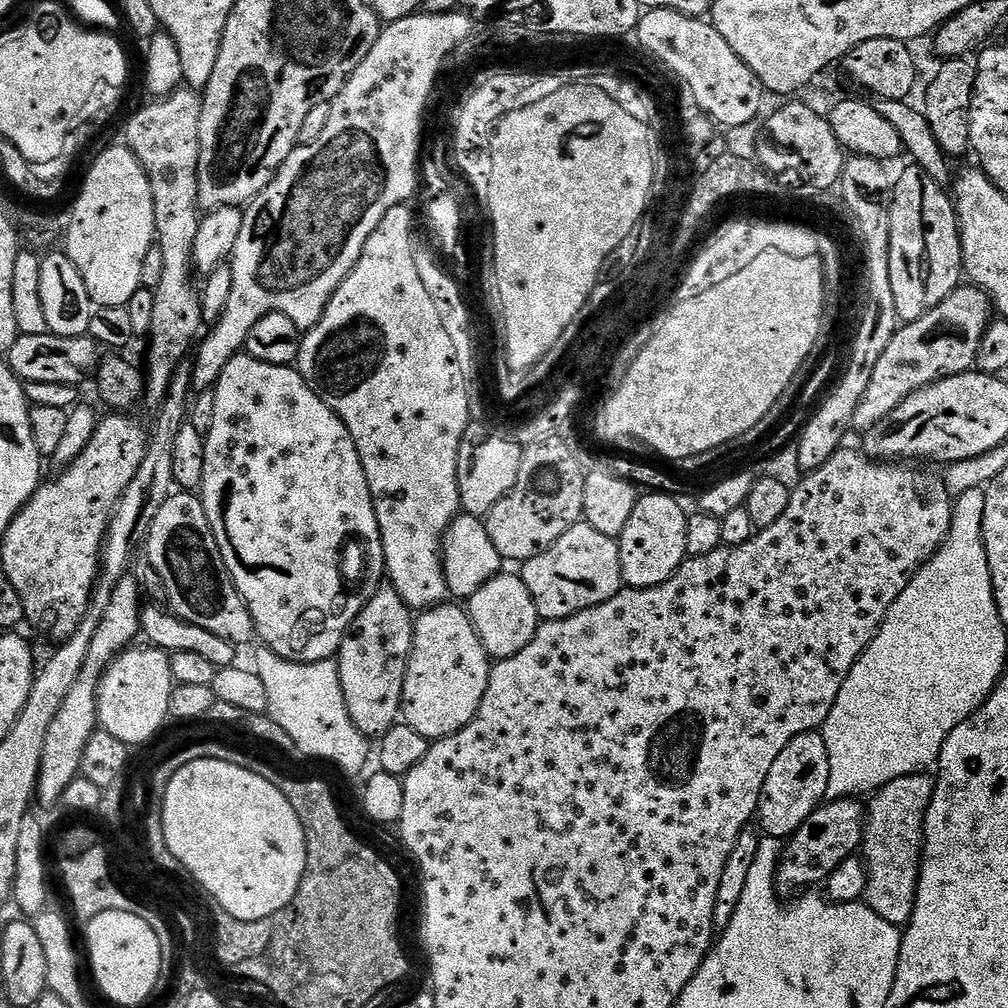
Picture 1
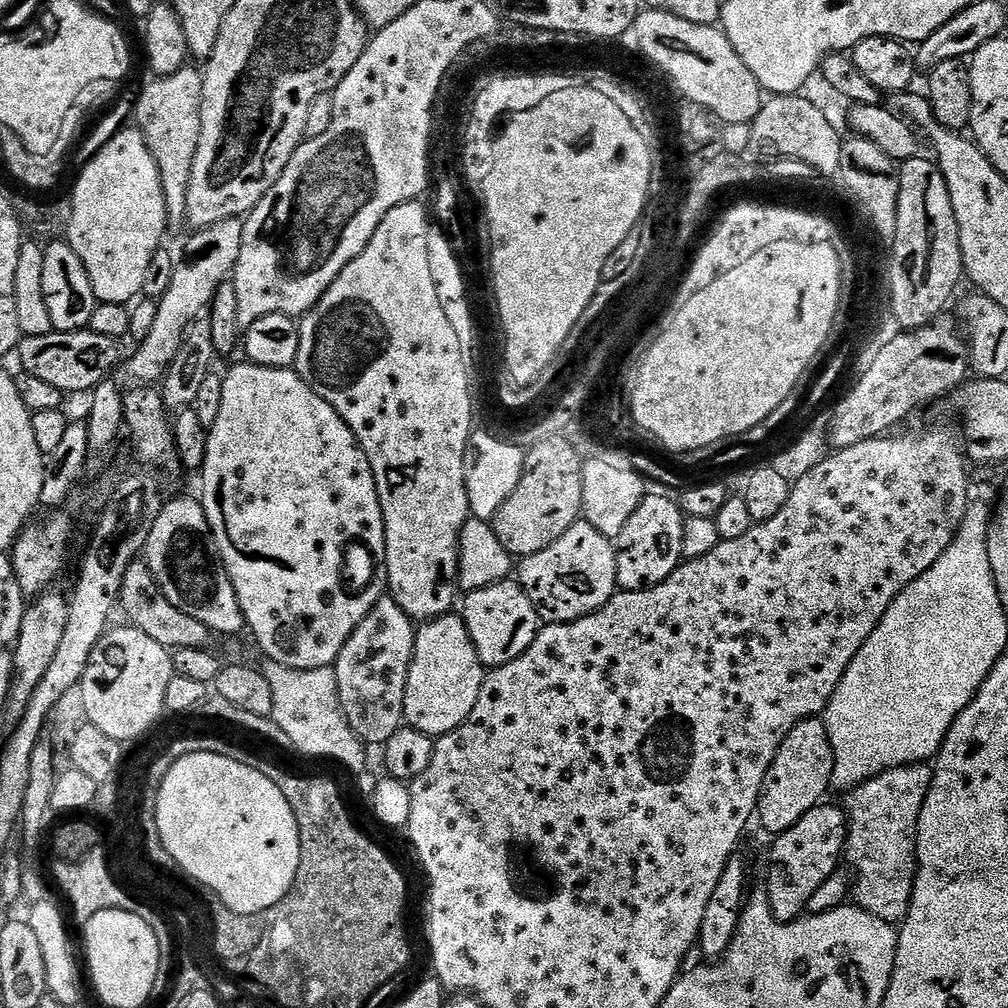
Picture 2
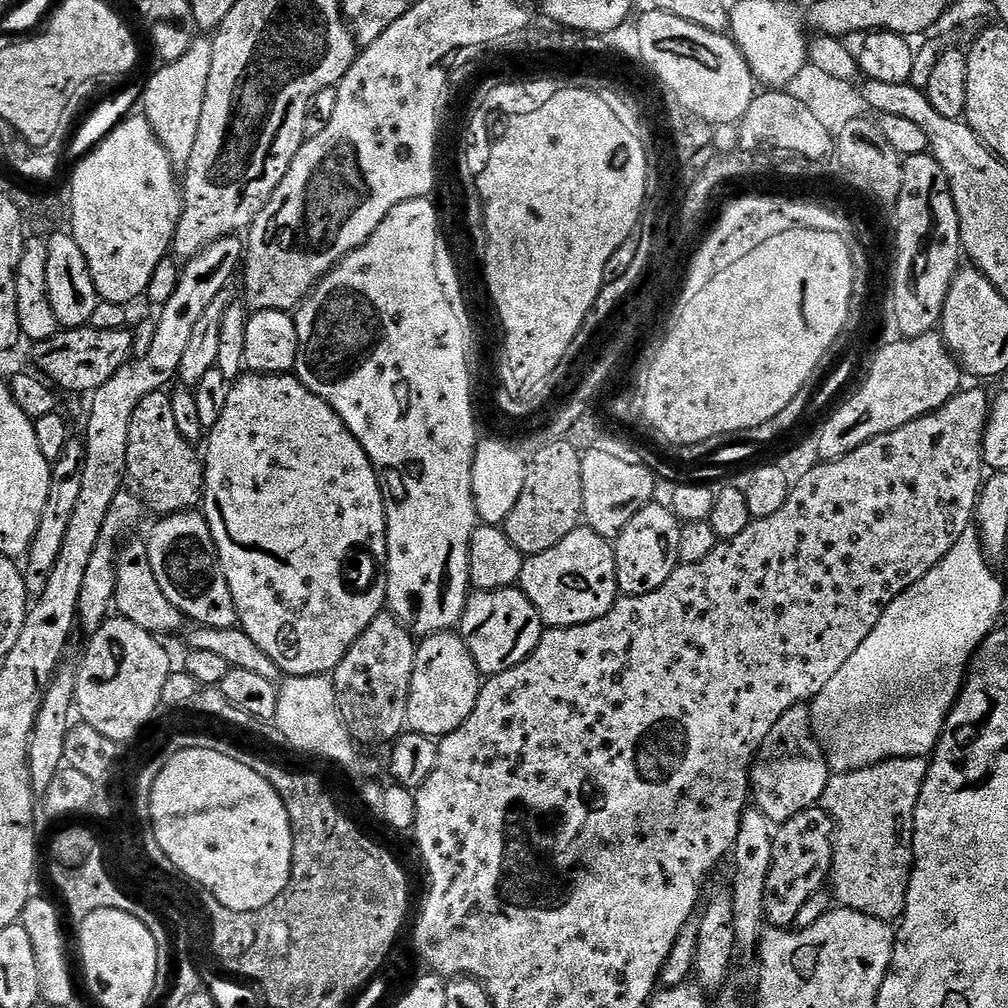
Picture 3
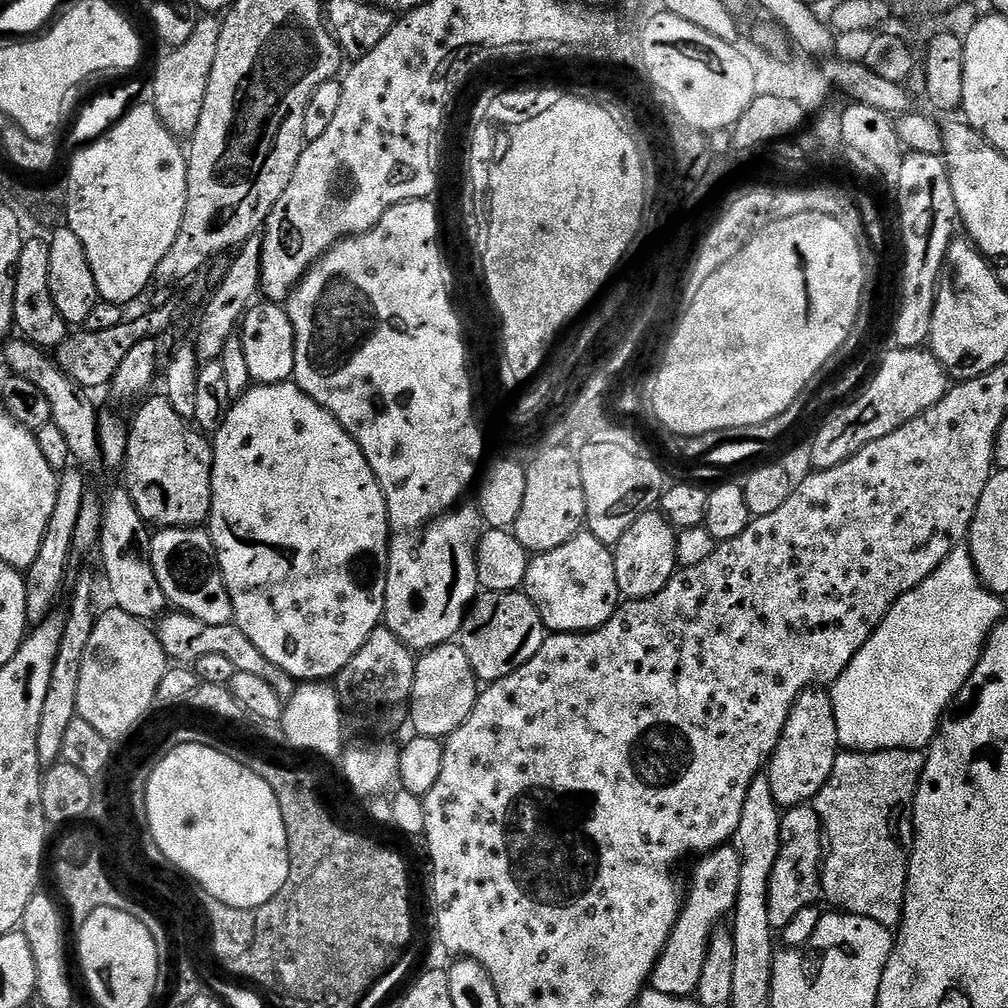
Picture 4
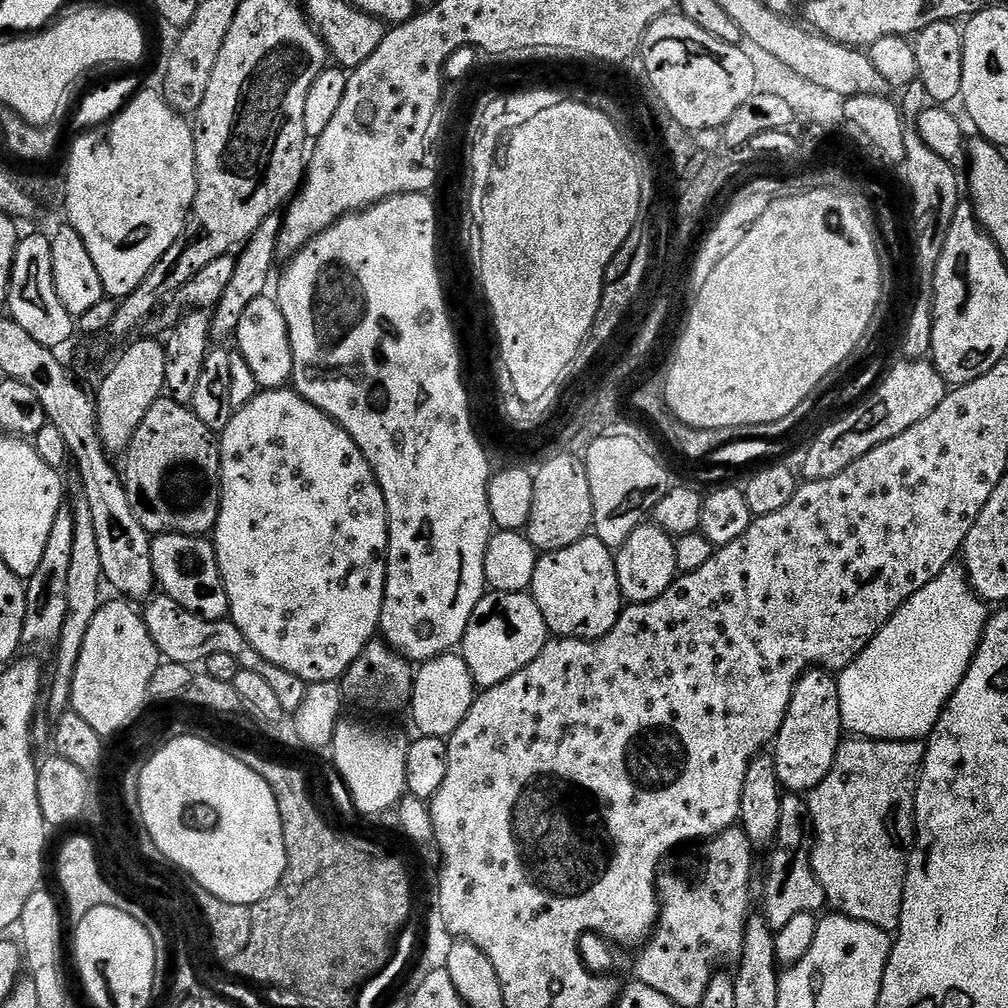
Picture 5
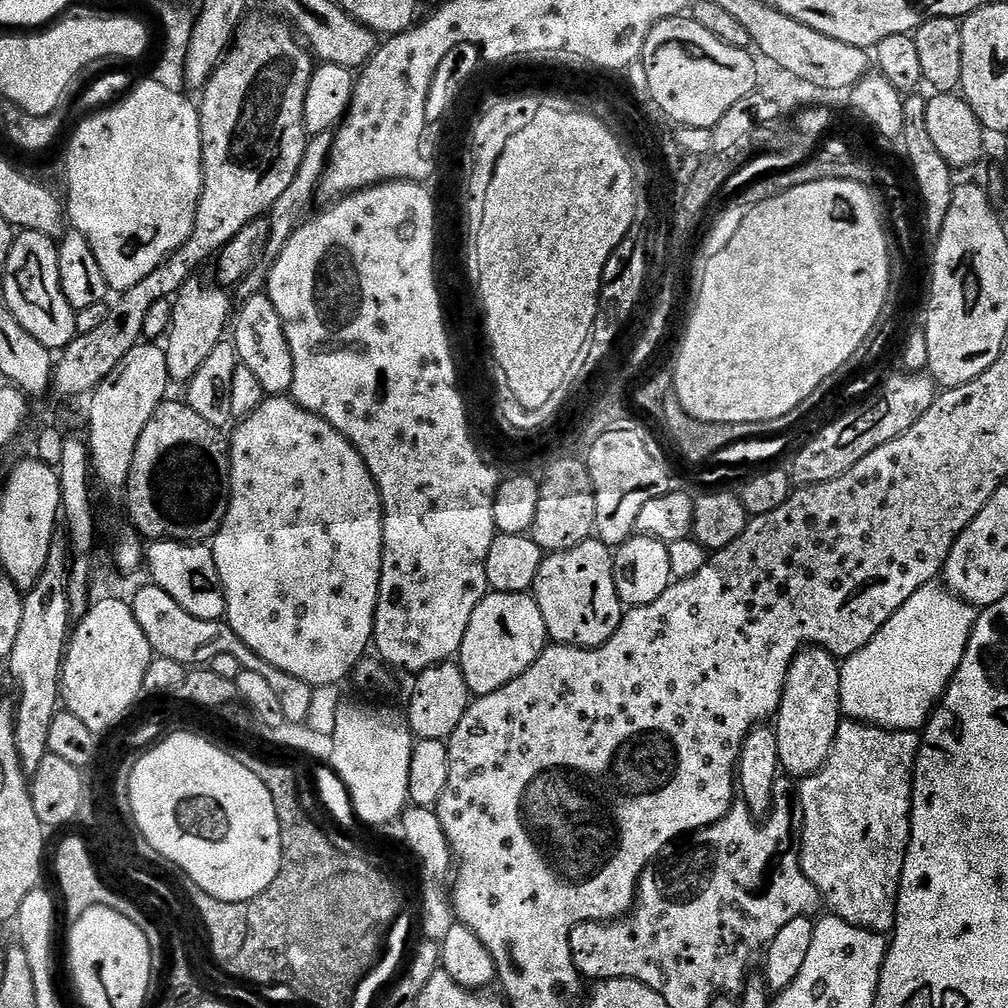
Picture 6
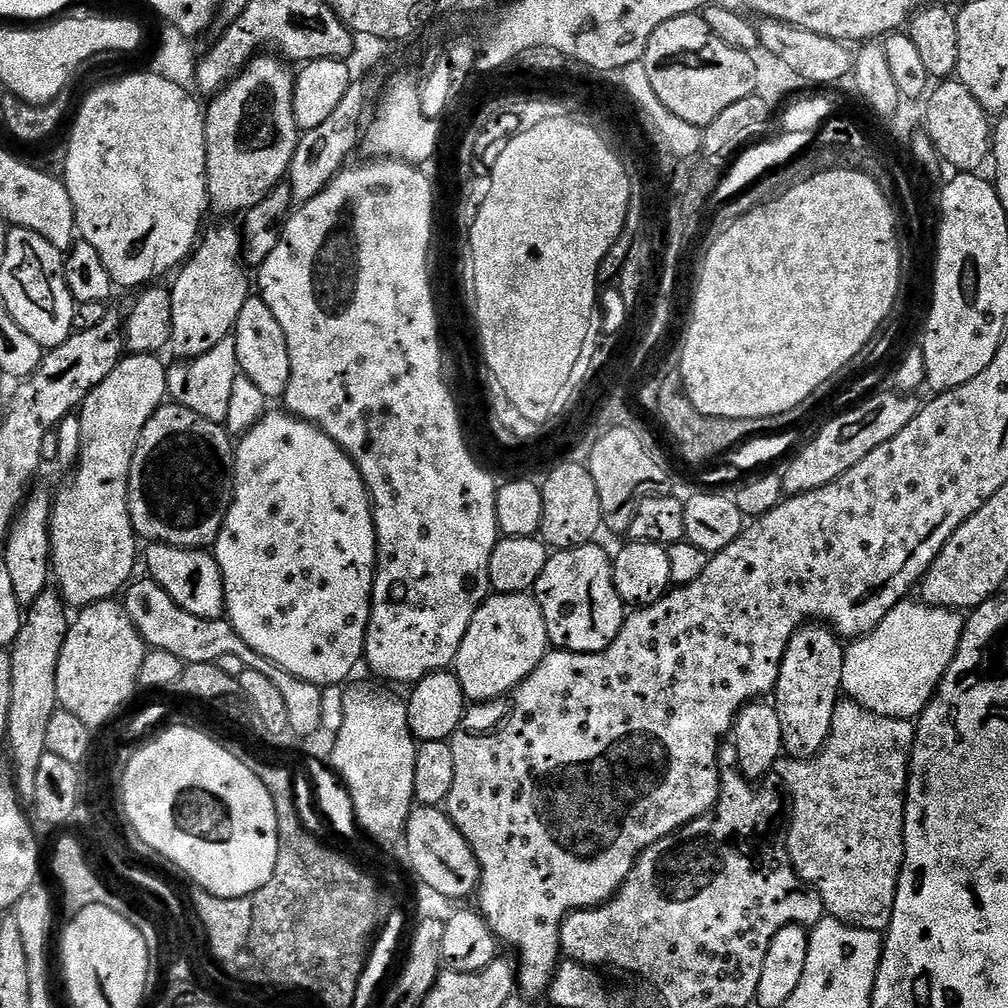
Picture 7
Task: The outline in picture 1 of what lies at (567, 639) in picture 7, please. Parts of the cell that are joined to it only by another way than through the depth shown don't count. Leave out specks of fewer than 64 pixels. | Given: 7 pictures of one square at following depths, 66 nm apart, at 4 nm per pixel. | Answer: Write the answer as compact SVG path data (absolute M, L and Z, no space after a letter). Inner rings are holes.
M587 522L570 526L558 542L542 554L523 561L521 568L524 569L519 569L518 575L526 590L530 590L530 598L534 598L541 621L570 618L606 602L622 588L619 543L613 537L594 530L594 526Z

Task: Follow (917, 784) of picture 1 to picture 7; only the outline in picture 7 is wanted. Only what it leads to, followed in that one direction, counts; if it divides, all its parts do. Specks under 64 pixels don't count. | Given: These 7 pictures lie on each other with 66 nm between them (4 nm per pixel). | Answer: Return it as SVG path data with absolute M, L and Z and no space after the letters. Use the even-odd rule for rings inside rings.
M841 698L836 703L834 722L830 726L828 741L824 743L823 750L807 760L781 759L774 769L775 775L779 776L784 785L788 787L790 797L790 823L786 829L786 839L794 870L803 878L805 884L814 889L822 898L825 913L833 920L841 920L843 924L849 924L851 928L861 928L884 934L887 933L892 921L898 878L904 865L904 803L908 797L908 767L912 761L912 747L915 741L916 726L913 721L886 718L882 714L874 714L870 710L866 710L858 702Z

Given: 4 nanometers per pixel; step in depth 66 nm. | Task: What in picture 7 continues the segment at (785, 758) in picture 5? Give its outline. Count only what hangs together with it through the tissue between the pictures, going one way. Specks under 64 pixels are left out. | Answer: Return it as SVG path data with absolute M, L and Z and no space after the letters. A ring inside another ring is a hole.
M820 622L805 623L804 627L796 630L794 638L790 638L790 646L786 646L786 654L782 658L780 677L774 693L778 722L782 722L784 752L789 757L807 760L819 754L824 748L824 743L828 741L830 726L834 722L836 703L842 698L840 683L842 682L844 650L845 645L841 637Z

